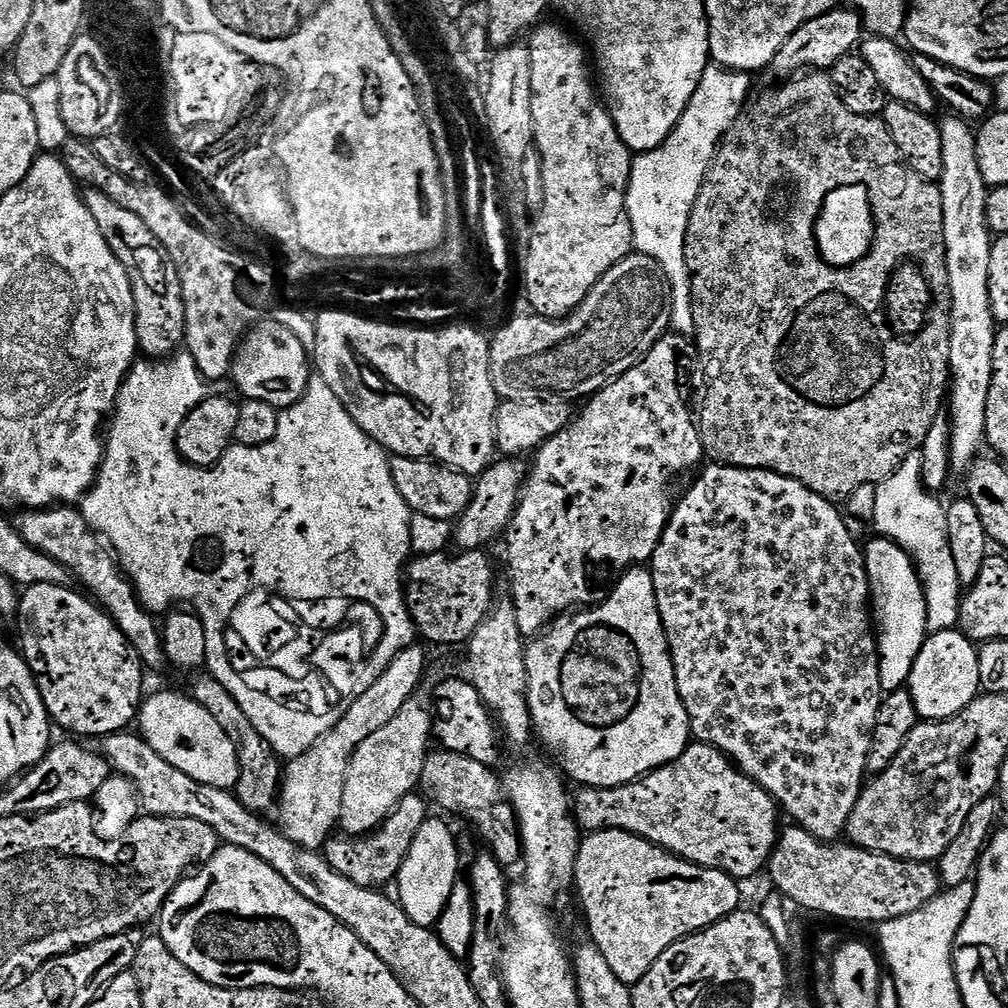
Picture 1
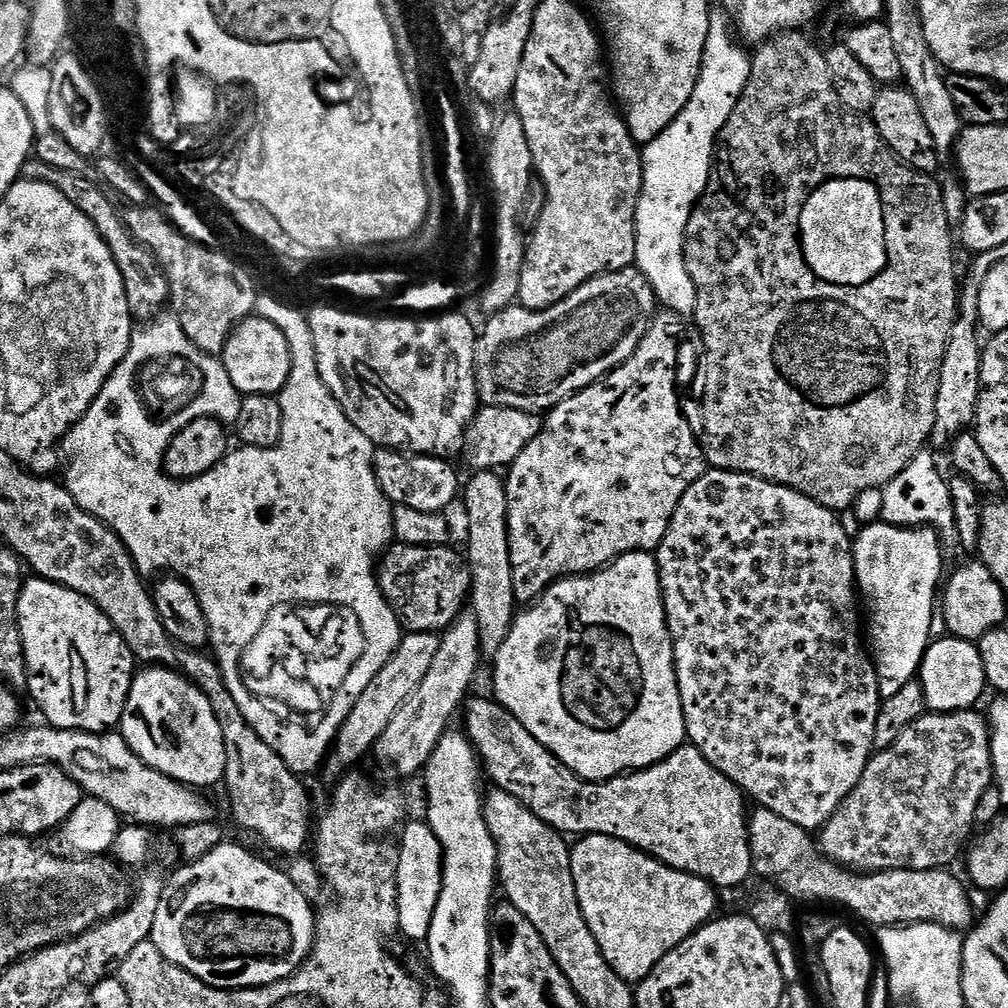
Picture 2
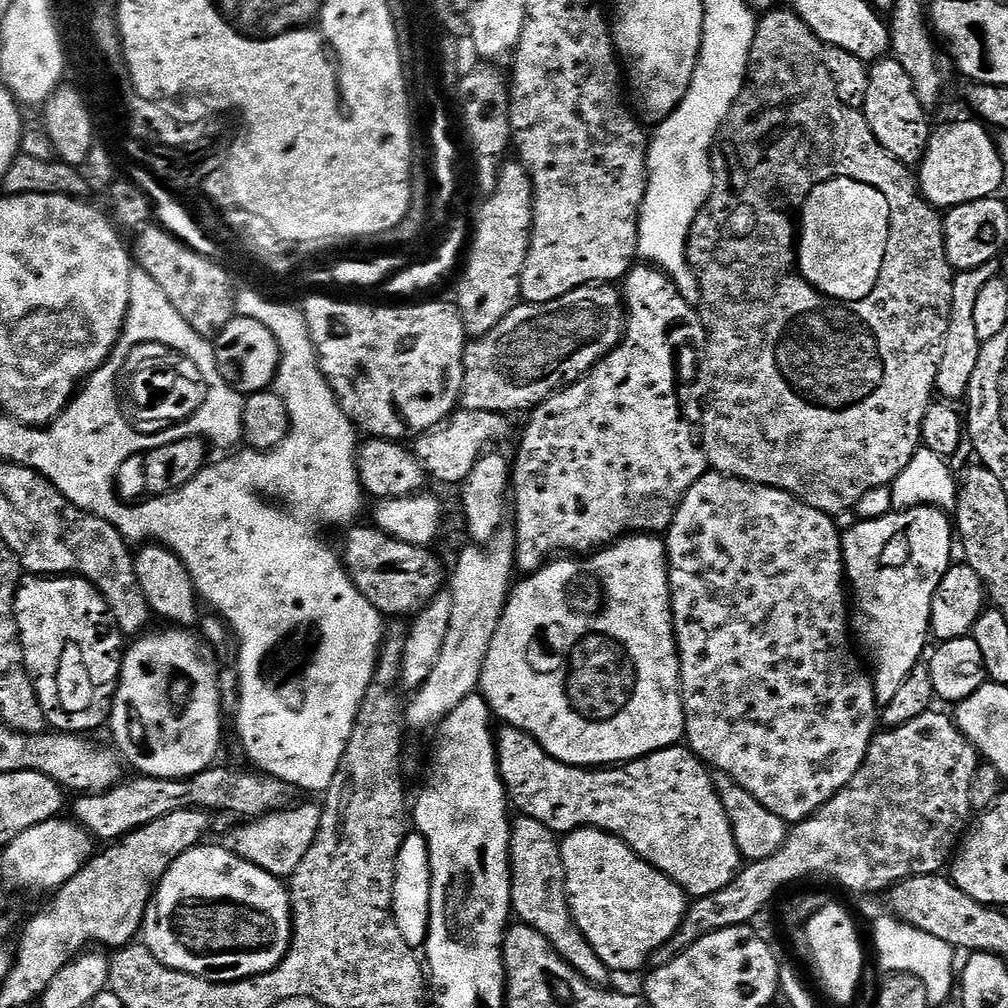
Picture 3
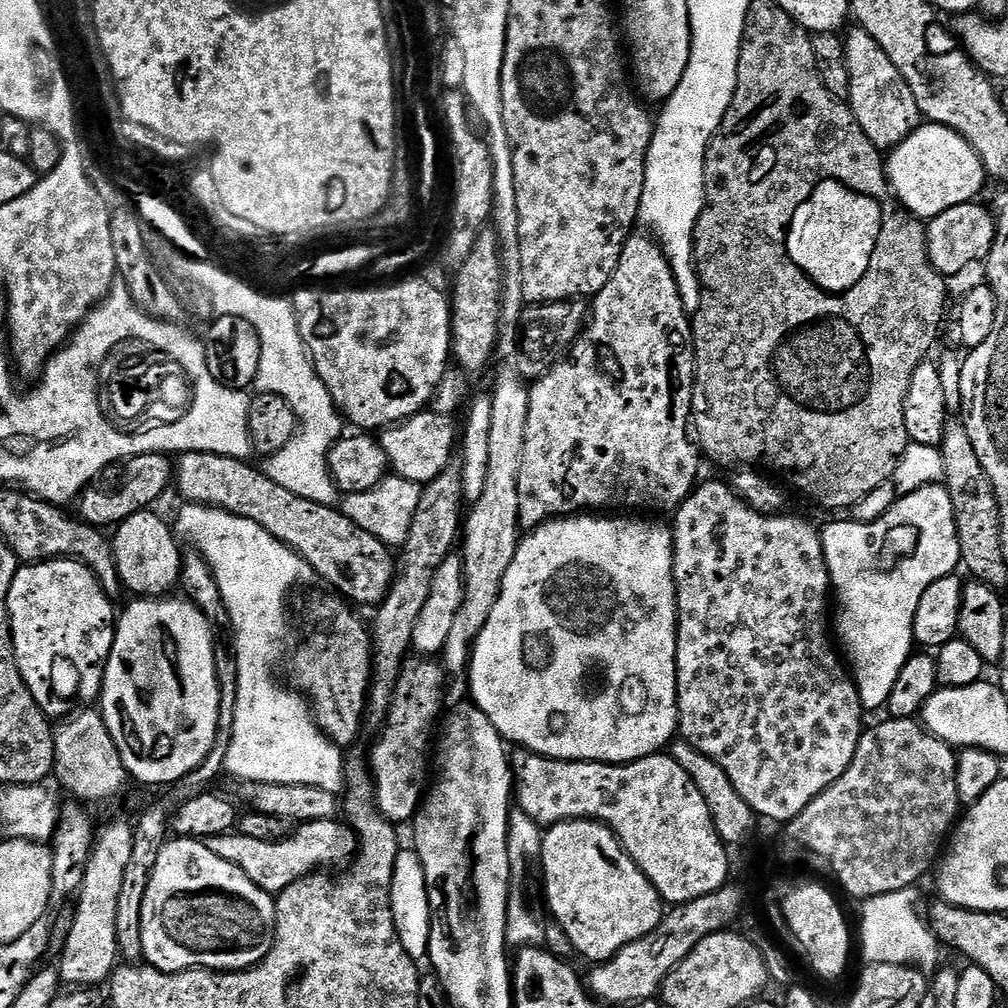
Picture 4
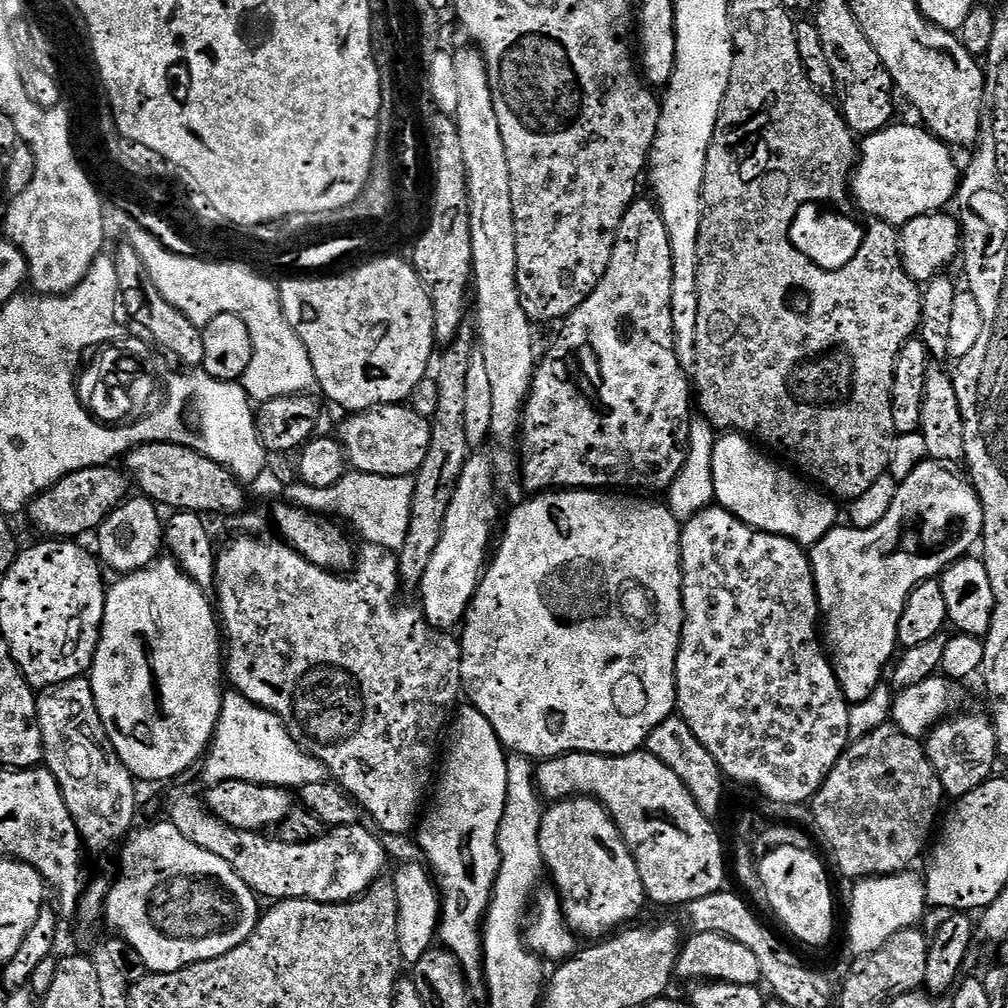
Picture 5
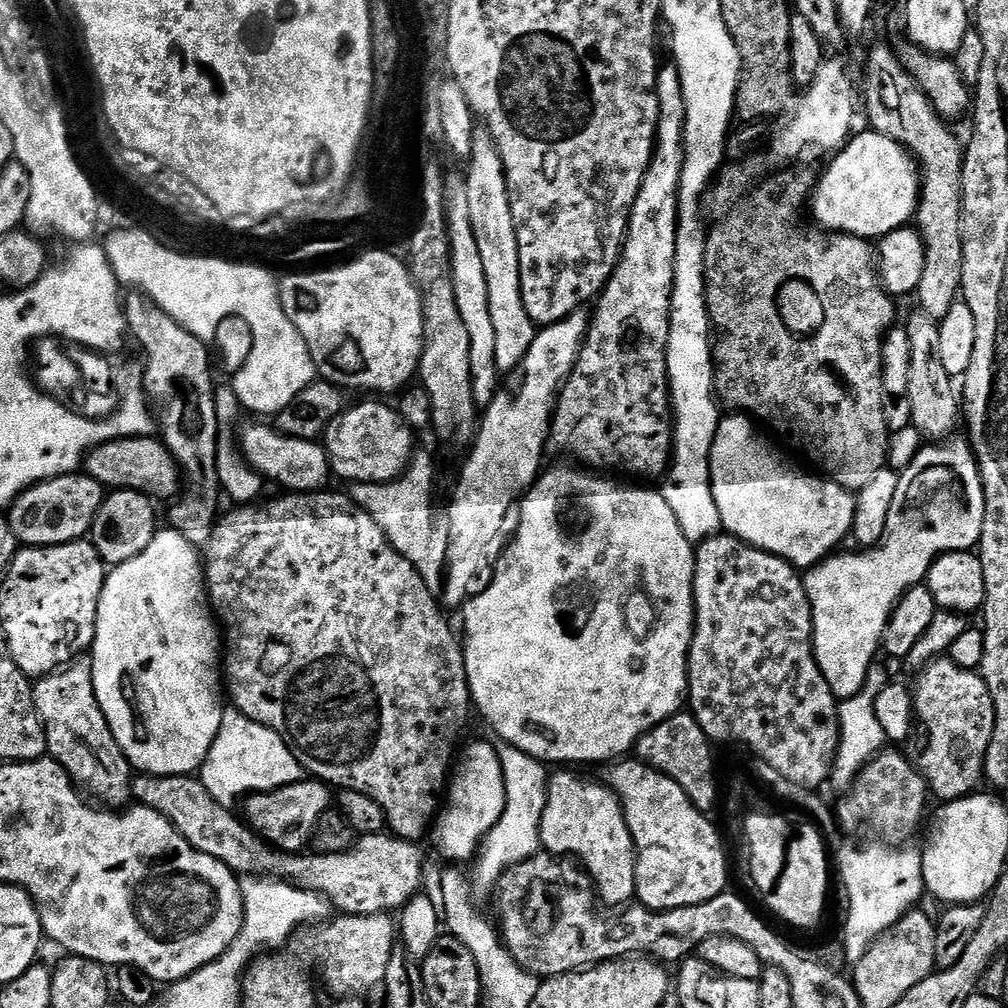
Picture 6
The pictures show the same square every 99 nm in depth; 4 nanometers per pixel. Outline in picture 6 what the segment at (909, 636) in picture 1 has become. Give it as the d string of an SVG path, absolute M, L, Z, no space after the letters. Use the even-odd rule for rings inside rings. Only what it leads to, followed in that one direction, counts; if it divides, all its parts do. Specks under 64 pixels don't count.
M949 438L943 442L932 442L921 447L920 453L910 462L908 468L899 473L897 496L894 498L893 506L890 508L889 520L886 522L886 530L882 539L869 552L844 552L833 554L827 560L821 560L815 568L811 569L804 576L804 589L810 598L812 607L812 649L816 651L816 661L830 686L830 690L835 694L837 701L849 700L854 694L863 692L864 683L868 677L868 671L873 664L877 663L876 651L881 651L884 642L884 631L888 625L888 619L892 616L892 611L896 604L909 588L914 588L925 583L928 571L931 570L934 561L944 555L945 552L967 552L975 549L982 538L984 529L984 519L986 518L986 498L984 497L984 482L980 477L980 465L976 453L971 443L967 439Z

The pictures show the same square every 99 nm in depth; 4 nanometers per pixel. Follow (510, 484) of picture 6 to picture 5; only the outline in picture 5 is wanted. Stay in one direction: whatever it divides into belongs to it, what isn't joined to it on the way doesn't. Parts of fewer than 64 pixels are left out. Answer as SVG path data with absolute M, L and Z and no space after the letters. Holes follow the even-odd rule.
M472 454L469 455L466 466L462 470L462 478L459 479L458 486L454 492L454 498L450 504L450 510L446 512L446 522L444 523L444 529L442 530L442 538L438 540L438 547L434 550L434 554L430 558L430 566L426 568L426 574L418 589L418 595L420 595L420 601L418 601L419 607L424 613L424 619L427 623L431 624L433 628L439 628L441 630L452 630L452 627L459 625L463 621L464 617L468 614L468 607L472 605L472 599L476 596L476 589L479 588L481 579L486 571L486 565L490 560L490 550L488 554L488 547L492 544L492 531L496 528L496 519L500 516L500 504L496 501L496 483L498 483L497 477L494 475L494 460L490 455L480 456L484 454Z

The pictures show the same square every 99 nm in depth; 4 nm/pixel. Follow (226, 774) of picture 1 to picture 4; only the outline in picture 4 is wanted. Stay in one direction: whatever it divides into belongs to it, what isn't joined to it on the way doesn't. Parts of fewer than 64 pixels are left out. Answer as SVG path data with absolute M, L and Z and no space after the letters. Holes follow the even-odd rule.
M169 594L159 598L136 598L133 604L125 612L119 613L116 622L116 637L114 646L110 650L110 658L104 666L104 686L100 689L100 699L98 701L98 711L106 722L106 730L110 730L110 738L120 751L120 757L124 763L124 769L133 781L141 780L144 784L168 784L175 785L177 780L188 776L206 758L206 754L212 749L212 743L218 730L218 714L220 713L220 683L214 660L214 634L206 614L191 600L181 598L179 595Z

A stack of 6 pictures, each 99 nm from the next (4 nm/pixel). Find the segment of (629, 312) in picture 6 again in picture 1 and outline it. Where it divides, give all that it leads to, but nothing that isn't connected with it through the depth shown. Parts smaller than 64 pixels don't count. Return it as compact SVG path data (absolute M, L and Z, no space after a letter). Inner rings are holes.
M665 334L664 337L661 338L660 341L658 341L658 343L656 343L656 345L653 346L653 348L651 348L650 351L648 351L647 354L645 354L644 357L634 365L634 367L630 370L626 370L626 374L622 374L618 377L618 379L613 380L611 384L606 385L605 388L600 389L595 396L591 397L591 399L585 403L588 405L586 405L581 412L578 412L575 419L568 423L568 425L565 426L558 434L554 434L545 444L540 445L540 447L536 449L534 453L534 459L536 459L536 461L534 461L533 464L530 464L530 471L527 473L524 487L520 489L520 501L516 503L516 509L512 515L512 521L508 523L508 527L506 529L506 537L508 536L508 584L512 587L510 599L512 605L514 606L514 618L518 618L518 630L521 634L523 634L523 636L525 636L525 638L535 638L541 635L541 633L547 629L548 625L551 624L552 621L558 616L571 613L573 610L583 610L589 606L601 604L603 600L607 600L609 592L611 592L614 587L614 576L611 576L608 572L623 574L633 566L644 566L651 561L654 550L658 546L658 542L664 533L664 528L668 524L668 518L672 515L672 509L674 507L674 496L672 500L672 479L674 479L675 476L682 475L683 472L690 471L691 468L699 462L699 460L703 461L705 459L704 447L700 441L700 429L697 421L694 419L693 409L692 412L688 409L688 400L684 397L684 387L686 387L692 380L692 352L694 356L694 344L689 337L678 336L675 334Z

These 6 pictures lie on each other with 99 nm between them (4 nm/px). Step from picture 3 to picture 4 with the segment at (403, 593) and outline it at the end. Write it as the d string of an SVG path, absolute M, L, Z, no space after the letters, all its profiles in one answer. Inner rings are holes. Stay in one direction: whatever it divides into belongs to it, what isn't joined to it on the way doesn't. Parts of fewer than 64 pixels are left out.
M185 452L175 461L174 484L177 489L180 487L185 501L222 508L258 522L262 530L299 553L309 569L340 588L336 589L339 595L353 605L379 606L398 571L397 557L392 557L393 549L374 534L362 530L362 526L350 522L339 507L310 502L310 498L302 498L294 494L294 490L278 486L278 482L271 480L263 470L251 468L250 464L243 459L222 457L216 453Z

